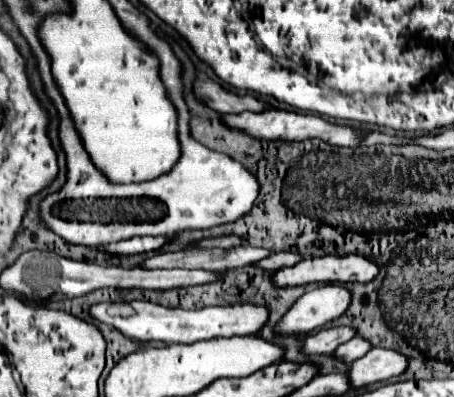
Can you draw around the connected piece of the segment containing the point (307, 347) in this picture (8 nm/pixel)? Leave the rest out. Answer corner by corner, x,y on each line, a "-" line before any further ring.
339,326
339,328
327,328
327,330
319,330
317,334
311,334
303,340
301,352
307,356
313,354
331,354
337,346
341,346
343,342
351,340
355,336
355,330
349,326

